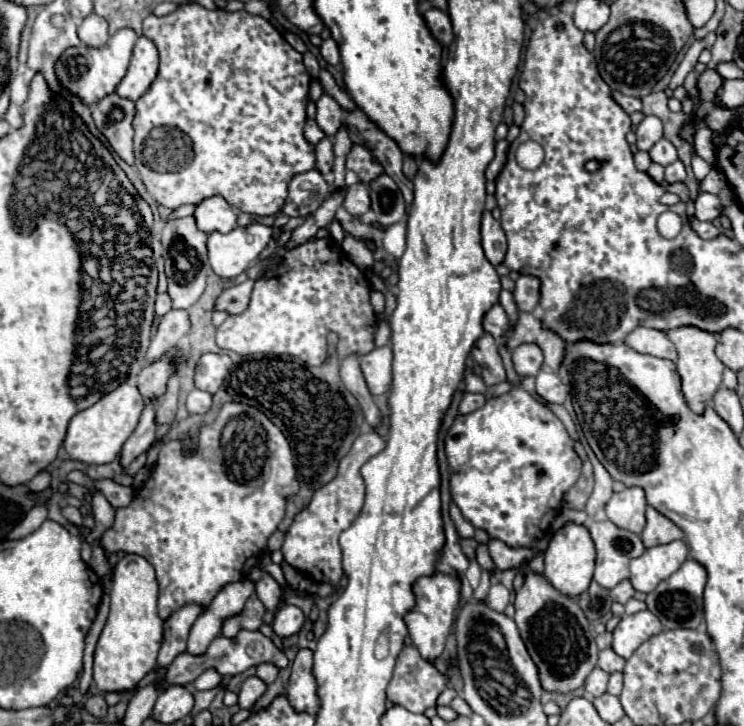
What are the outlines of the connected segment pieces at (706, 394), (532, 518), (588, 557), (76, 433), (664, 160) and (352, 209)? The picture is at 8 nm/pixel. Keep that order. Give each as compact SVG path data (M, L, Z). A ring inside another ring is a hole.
M680 326L680 328L668 330L666 336L674 342L674 346L678 350L676 368L678 368L678 374L682 376L682 392L684 392L686 404L694 412L704 412L704 406L710 402L712 394L722 384L724 364L714 354L714 348L716 348L718 340L716 340L716 336L712 332L706 332L706 330L696 328L696 326Z
M514 388L498 398L490 398L482 408L472 414L456 416L444 438L446 460L450 466L450 494L452 500L462 510L464 518L474 524L474 528L484 528L490 538L498 538L514 548L534 546L554 520L558 508L562 506L564 492L580 478L582 462L574 452L574 442L568 436L564 424L558 416L542 406L524 388ZM526 468L538 472L538 480L530 478Z
M566 522L558 532L554 532L546 556L544 556L544 576L560 590L566 592L568 596L576 598L578 594L586 592L590 580L592 580L592 572L594 572L594 560L596 560L596 548L594 548L594 540L588 532L588 528L584 524L576 524L576 522Z
M130 382L120 384L116 390L102 396L94 406L78 412L70 420L68 434L64 440L66 452L70 454L72 460L78 460L84 464L108 464L108 462L112 462L120 454L124 442L130 438L134 428L138 426L138 420L140 420L144 406L146 406L146 400L134 384L130 384Z
M666 138L658 140L658 142L650 148L648 154L650 154L652 162L656 162L656 164L660 164L660 166L668 166L668 164L672 164L672 162L678 160L676 148L674 148Z
M358 182L358 184L354 184L354 186L350 186L350 188L346 190L346 196L344 196L344 208L346 208L354 218L362 216L362 214L370 208L368 188L366 188L362 182Z

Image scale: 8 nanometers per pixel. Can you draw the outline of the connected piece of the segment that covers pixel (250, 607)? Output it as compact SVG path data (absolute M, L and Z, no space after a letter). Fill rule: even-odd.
M252 594L246 604L244 610L240 614L228 616L223 622L222 634L224 636L236 636L238 630L258 630L264 624L264 614L266 614L266 606L258 600L256 594Z

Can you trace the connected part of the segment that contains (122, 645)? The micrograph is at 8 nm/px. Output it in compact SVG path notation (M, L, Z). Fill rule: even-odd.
M126 554L114 568L110 614L94 652L94 684L98 692L132 692L156 668L162 642L162 618L156 612L156 598L158 582L154 568L142 556Z

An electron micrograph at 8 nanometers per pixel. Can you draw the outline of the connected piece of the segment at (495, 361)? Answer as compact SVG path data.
M484 332L476 340L476 344L472 348L472 358L482 368L482 380L486 382L486 386L500 384L506 380L506 370L502 366L502 358L498 354L496 340L488 332Z

